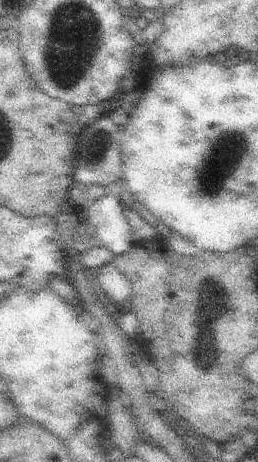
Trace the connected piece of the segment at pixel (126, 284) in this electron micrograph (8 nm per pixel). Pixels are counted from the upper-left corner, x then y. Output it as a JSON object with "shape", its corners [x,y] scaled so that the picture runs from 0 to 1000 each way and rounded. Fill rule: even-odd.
{"shape":[[[415,565],[391,580],[372,606],[376,621],[407,630],[450,665],[473,665],[508,636],[508,613],[496,600],[461,584],[461,578],[434,565]]]}

